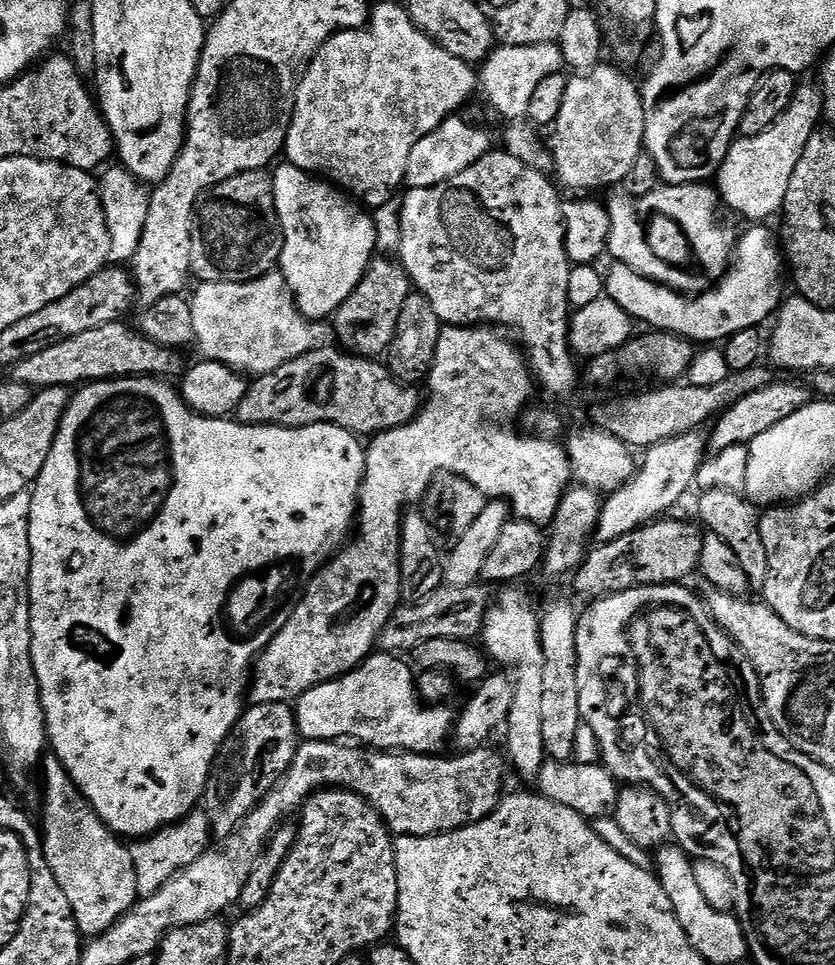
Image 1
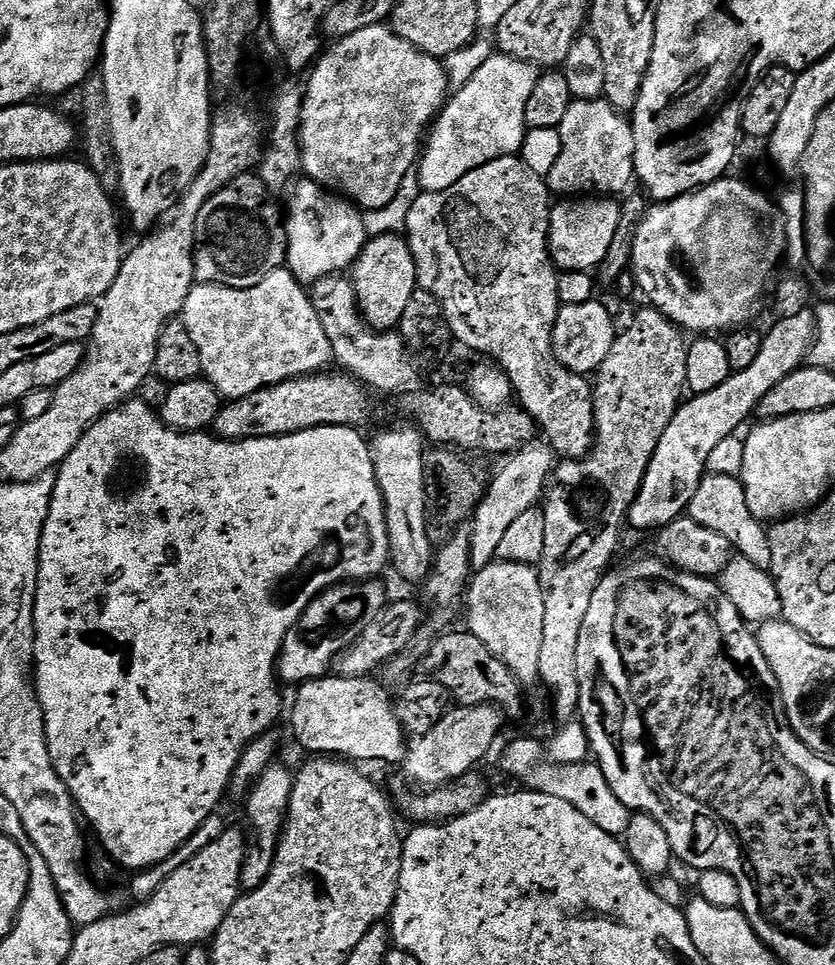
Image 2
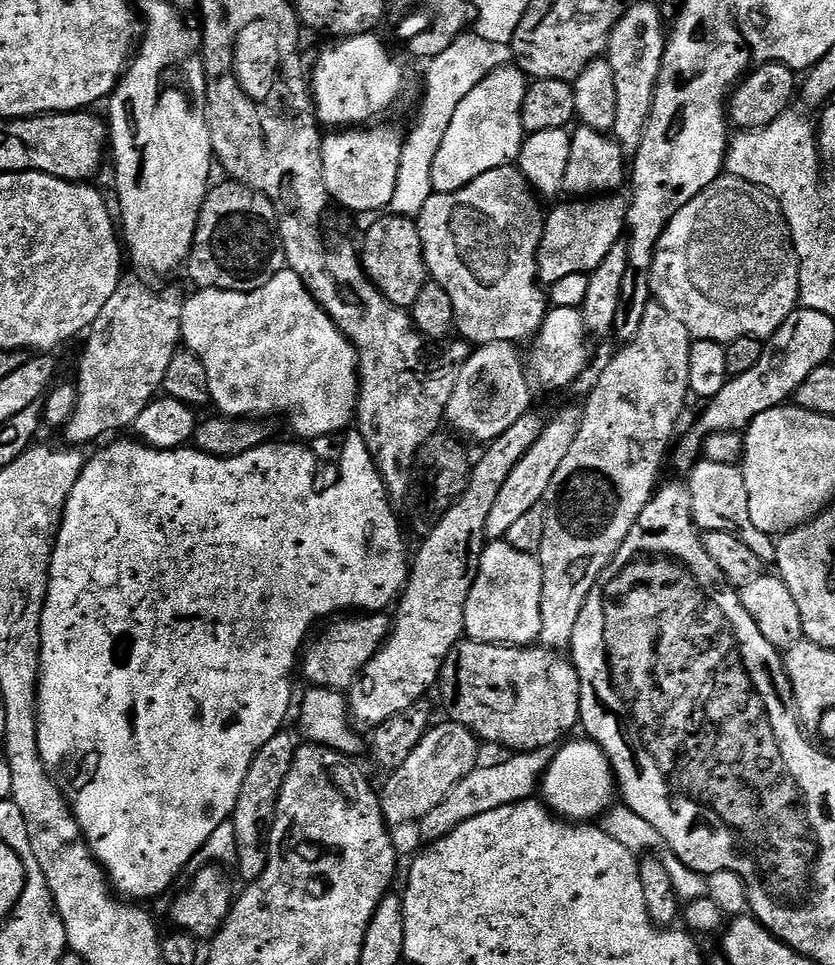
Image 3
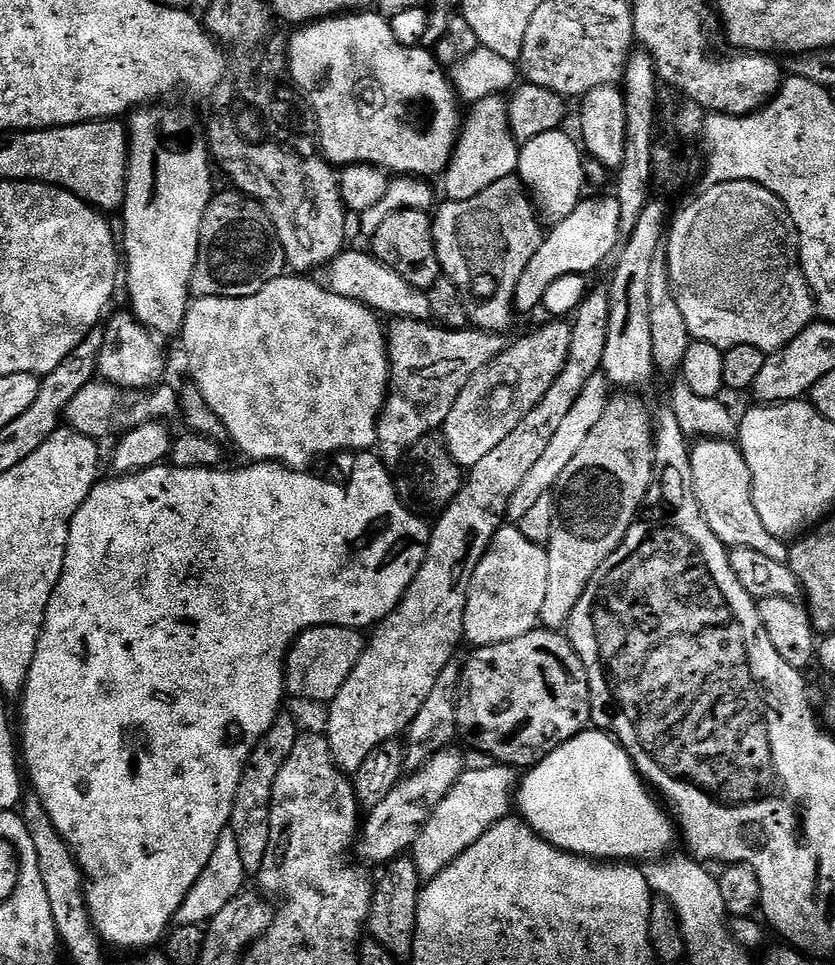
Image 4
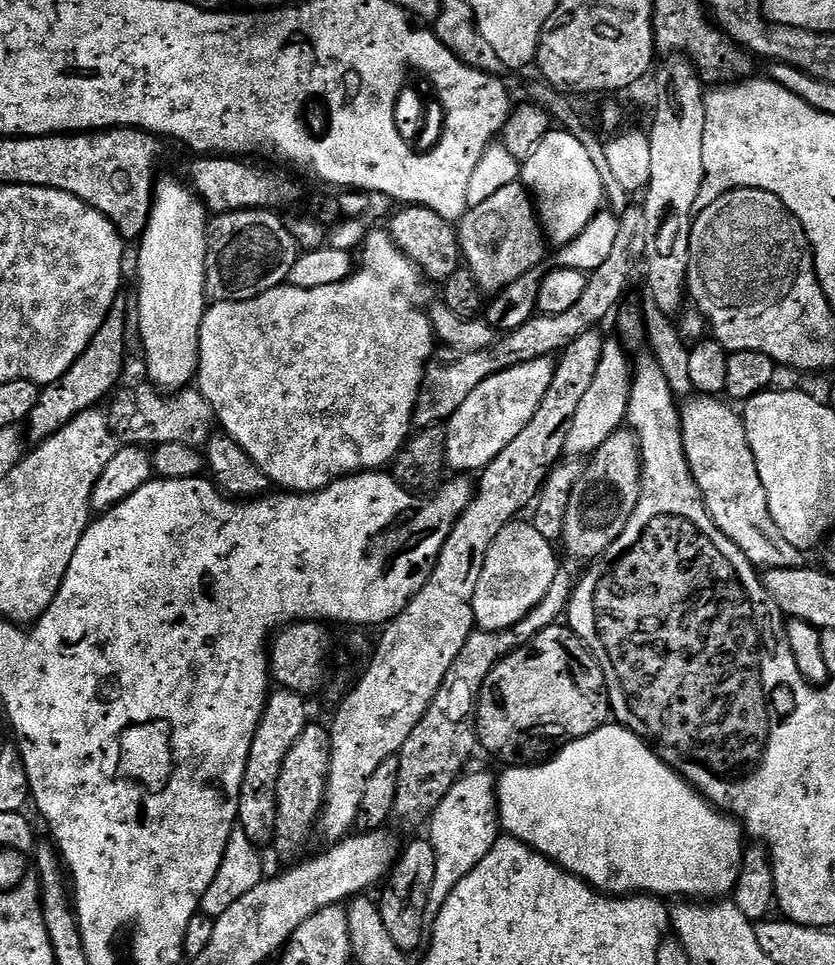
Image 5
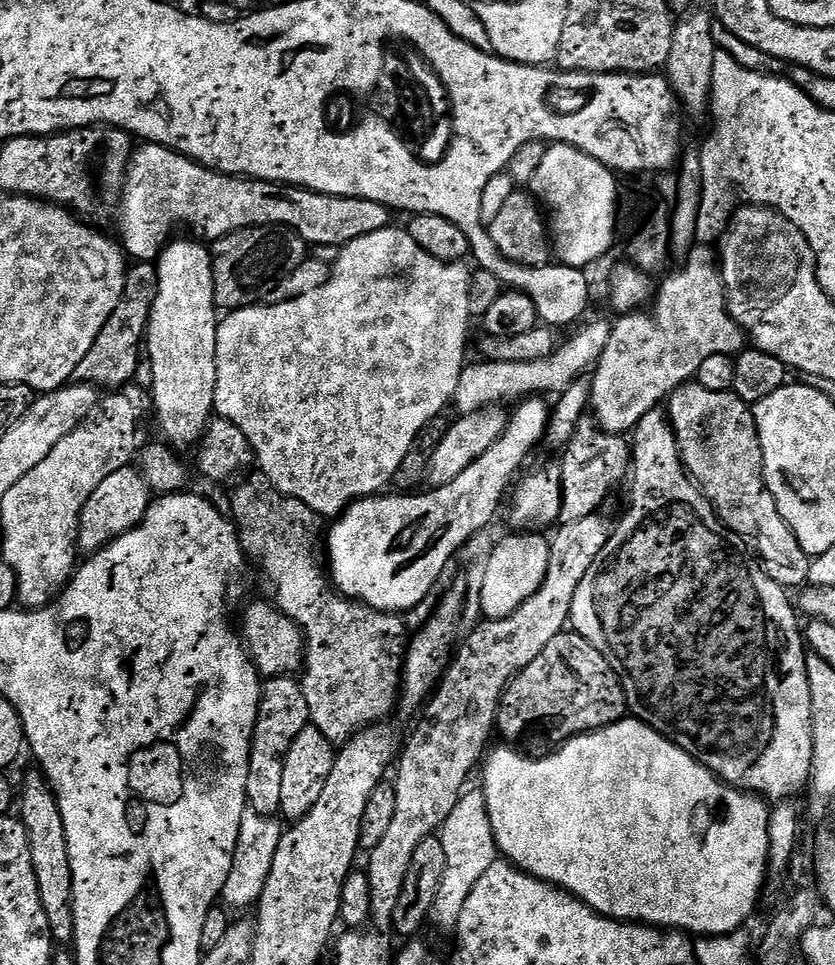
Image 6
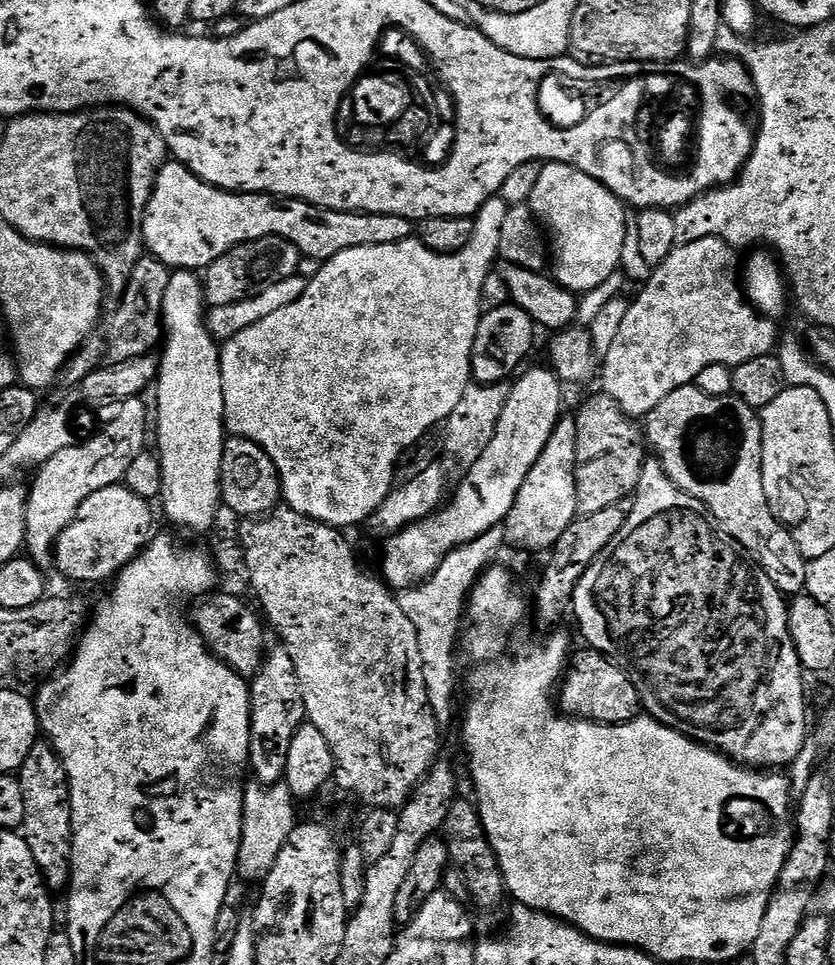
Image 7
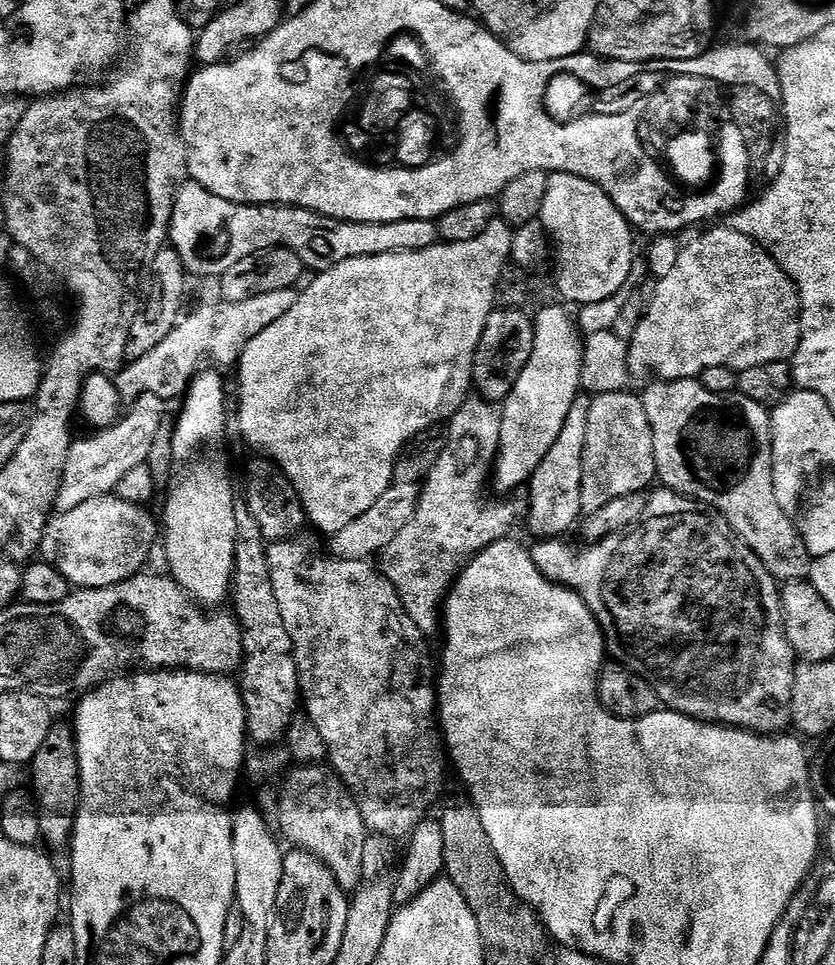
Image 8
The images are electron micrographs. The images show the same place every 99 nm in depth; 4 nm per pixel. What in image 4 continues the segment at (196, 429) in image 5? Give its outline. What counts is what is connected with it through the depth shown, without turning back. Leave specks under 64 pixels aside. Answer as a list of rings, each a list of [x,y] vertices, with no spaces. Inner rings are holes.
[[[103,378],[89,382],[74,396],[66,413],[67,423],[74,431],[104,442],[107,436],[119,438],[132,428],[142,426],[151,420],[167,421],[181,411],[181,393],[172,388],[121,388]]]

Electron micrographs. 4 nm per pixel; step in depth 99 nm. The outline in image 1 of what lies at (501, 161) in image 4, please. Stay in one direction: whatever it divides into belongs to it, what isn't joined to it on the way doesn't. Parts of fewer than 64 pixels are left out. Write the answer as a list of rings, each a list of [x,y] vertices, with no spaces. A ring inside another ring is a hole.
[[[559,43],[534,46],[505,44],[497,47],[492,55],[483,61],[478,72],[478,88],[482,96],[484,92],[485,98],[510,120],[508,122],[516,122],[527,117],[528,107],[534,98],[534,90],[538,90],[538,86],[545,78],[557,75],[564,67],[564,55],[560,53]],[[459,115],[448,117],[440,127],[426,134],[426,138],[422,138],[418,146],[414,146],[414,150],[410,150],[410,159],[406,161],[406,174],[402,178],[408,188],[438,186],[462,174],[462,170],[466,170],[493,151],[492,136],[486,129],[460,119]]]

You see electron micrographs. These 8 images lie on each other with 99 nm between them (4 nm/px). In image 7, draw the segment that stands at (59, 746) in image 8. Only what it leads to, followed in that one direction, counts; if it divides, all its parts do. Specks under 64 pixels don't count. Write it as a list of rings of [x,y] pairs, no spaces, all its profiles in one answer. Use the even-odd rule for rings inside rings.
[[[46,740],[36,742],[19,773],[25,800],[25,817],[20,829],[51,893],[65,891],[71,883],[73,860],[73,816],[69,780],[64,763]]]

